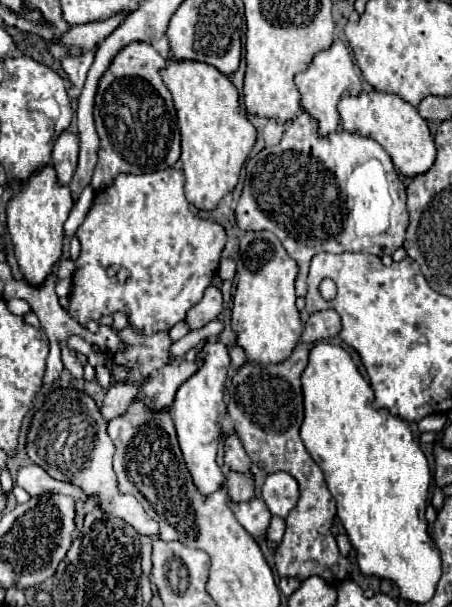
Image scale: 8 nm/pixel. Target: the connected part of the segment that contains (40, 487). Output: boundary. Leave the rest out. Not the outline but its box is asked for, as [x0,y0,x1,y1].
[17,464,83,498]

